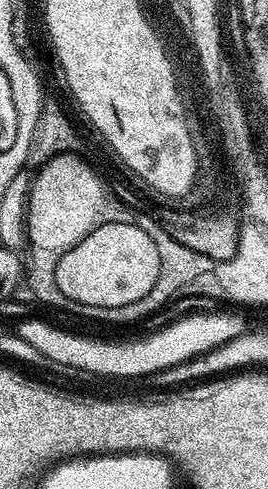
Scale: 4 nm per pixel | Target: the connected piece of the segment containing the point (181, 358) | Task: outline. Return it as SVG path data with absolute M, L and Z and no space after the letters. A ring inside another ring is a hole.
M208 313L206 315L188 315L146 337L132 341L96 339L28 317L21 320L21 328L18 333L24 341L42 353L49 362L74 366L84 373L105 376L109 379L116 376L140 379L208 353L210 350L242 336L247 331L248 325L238 313Z

